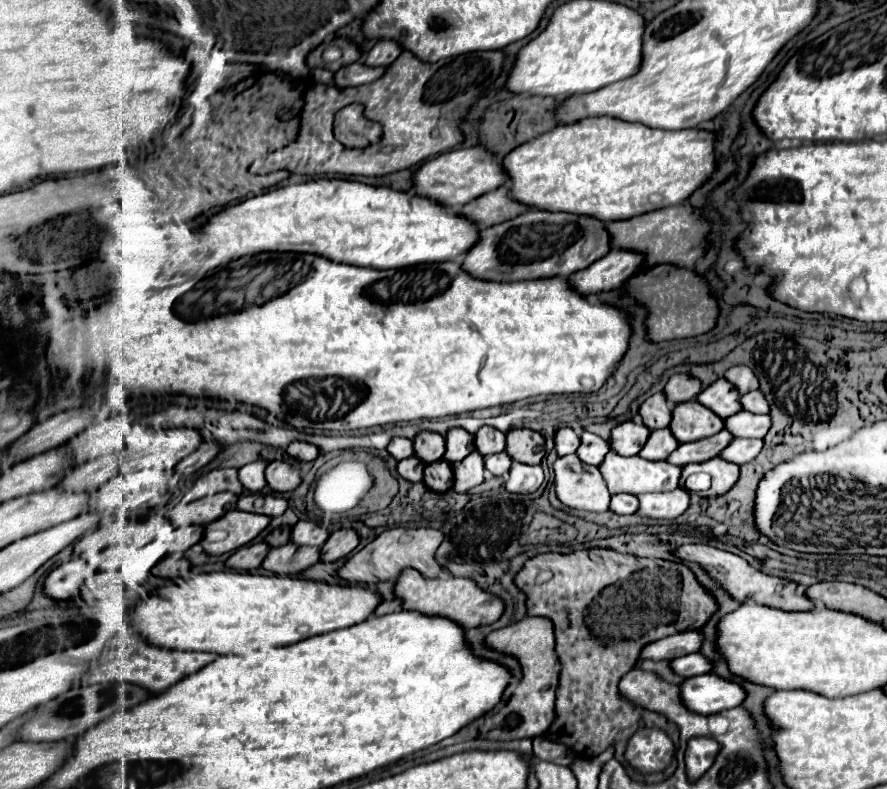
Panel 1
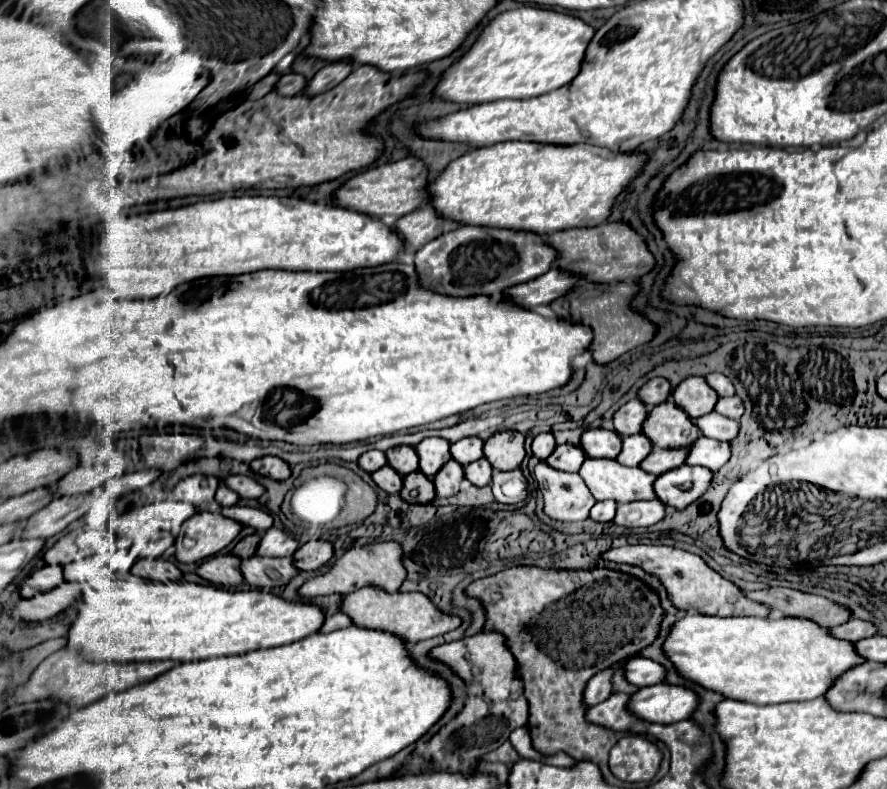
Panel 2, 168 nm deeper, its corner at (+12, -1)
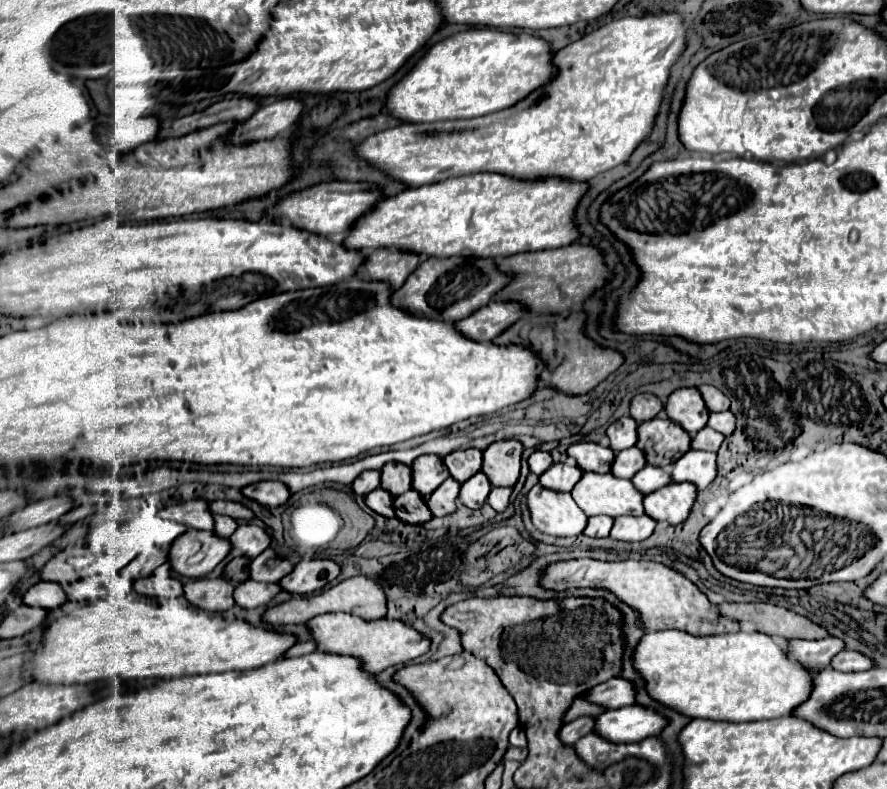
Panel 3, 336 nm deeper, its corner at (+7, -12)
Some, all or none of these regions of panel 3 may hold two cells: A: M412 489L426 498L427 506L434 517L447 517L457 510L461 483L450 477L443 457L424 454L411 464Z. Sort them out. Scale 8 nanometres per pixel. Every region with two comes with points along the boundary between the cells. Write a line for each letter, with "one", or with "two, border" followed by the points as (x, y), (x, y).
A: two, border (450, 477), (447, 477), (426, 498)

